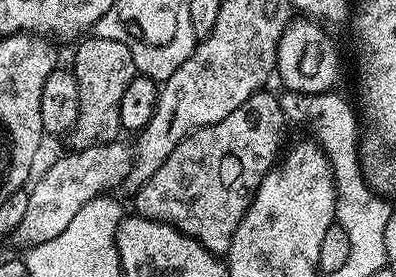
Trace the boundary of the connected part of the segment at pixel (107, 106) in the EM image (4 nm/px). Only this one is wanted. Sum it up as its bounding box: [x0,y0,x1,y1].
[67,35,138,151]

